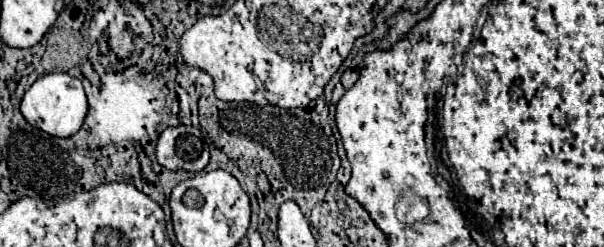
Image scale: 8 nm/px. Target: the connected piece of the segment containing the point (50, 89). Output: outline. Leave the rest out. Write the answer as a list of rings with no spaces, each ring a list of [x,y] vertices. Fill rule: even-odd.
[[[62,72],[46,74],[46,76],[38,78],[26,90],[22,104],[20,104],[20,112],[28,124],[32,124],[34,128],[38,128],[50,136],[72,136],[84,124],[84,118],[88,112],[88,102],[86,102],[82,82],[78,78],[74,78],[70,74],[62,74]]]

